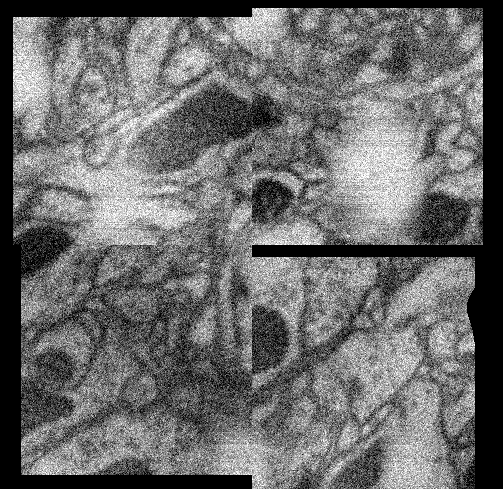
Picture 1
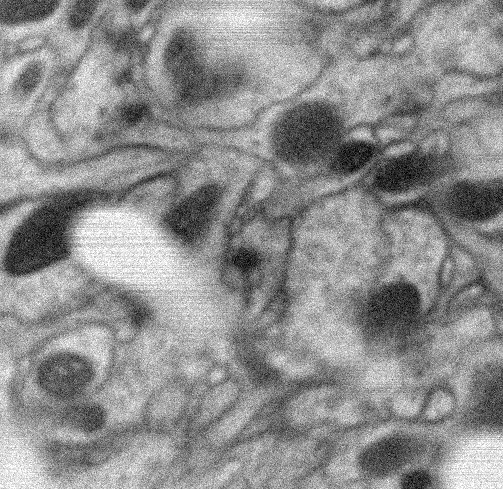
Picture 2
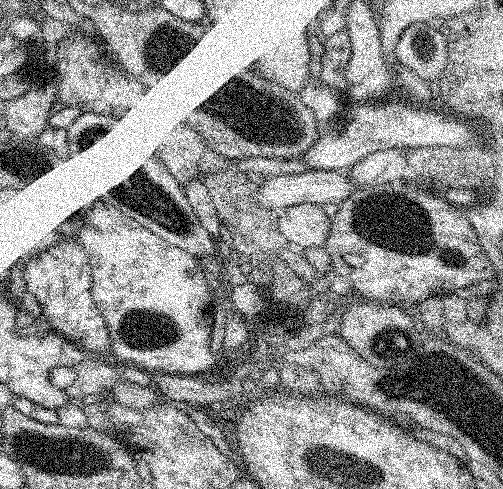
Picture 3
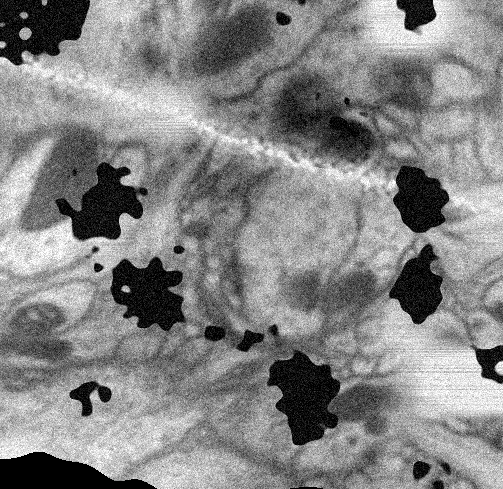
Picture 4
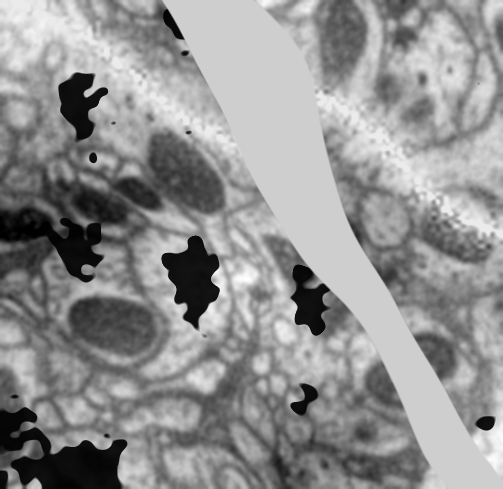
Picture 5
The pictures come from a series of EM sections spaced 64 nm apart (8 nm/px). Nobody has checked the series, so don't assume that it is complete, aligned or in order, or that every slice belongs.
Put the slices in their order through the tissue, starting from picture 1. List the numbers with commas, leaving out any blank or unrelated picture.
1, 3, 4, 2, 5

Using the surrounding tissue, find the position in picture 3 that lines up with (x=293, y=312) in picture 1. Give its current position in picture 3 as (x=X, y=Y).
(x=108, y=311)

